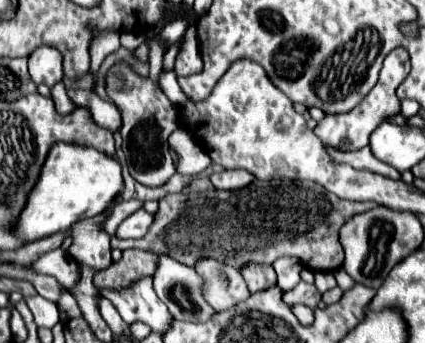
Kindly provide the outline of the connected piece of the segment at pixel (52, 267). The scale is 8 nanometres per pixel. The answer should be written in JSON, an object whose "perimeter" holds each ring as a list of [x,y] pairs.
{"perimeter":[[[61,247],[53,249],[53,251],[45,253],[45,255],[41,255],[31,267],[35,271],[39,271],[39,273],[57,277],[57,281],[65,289],[71,289],[75,285],[75,281],[79,283],[79,267],[75,267],[75,261]]]}

